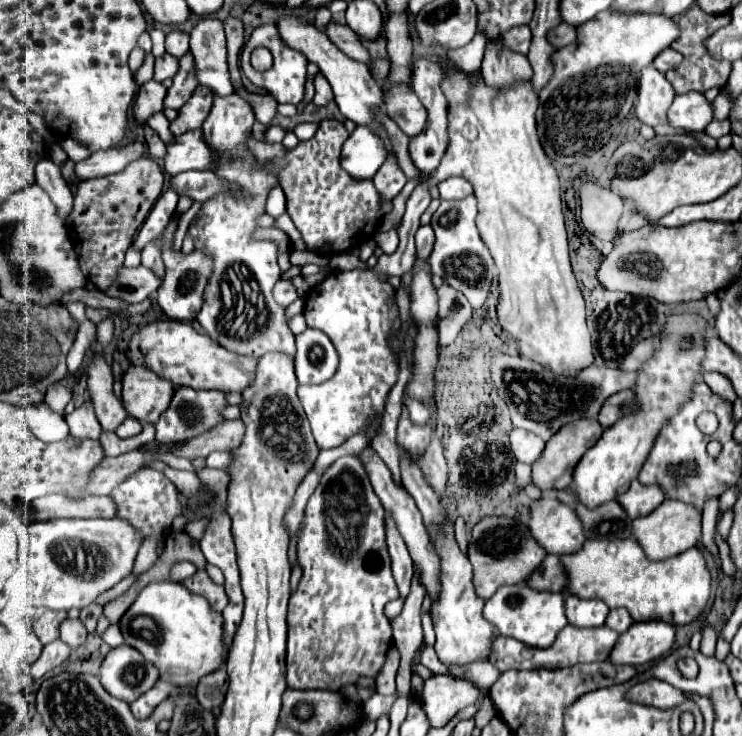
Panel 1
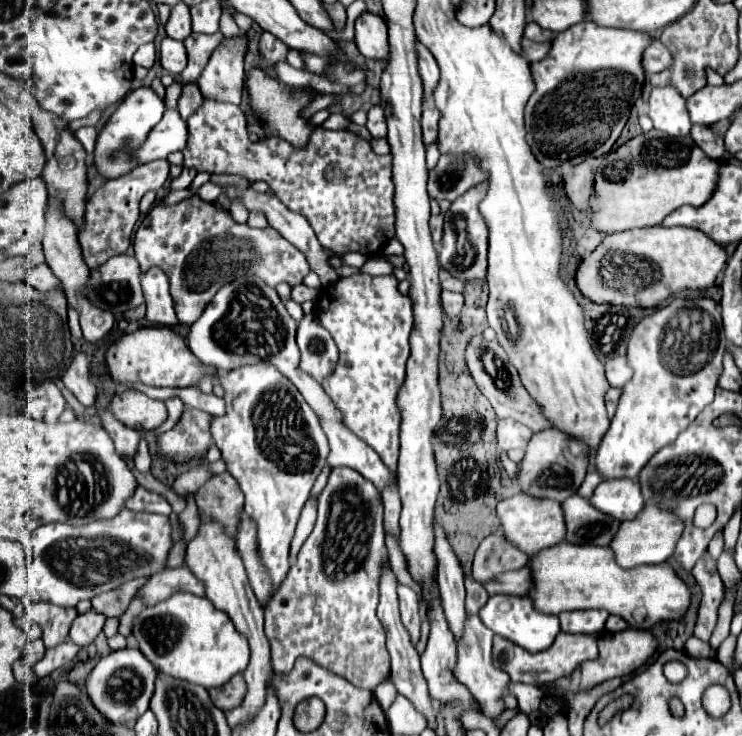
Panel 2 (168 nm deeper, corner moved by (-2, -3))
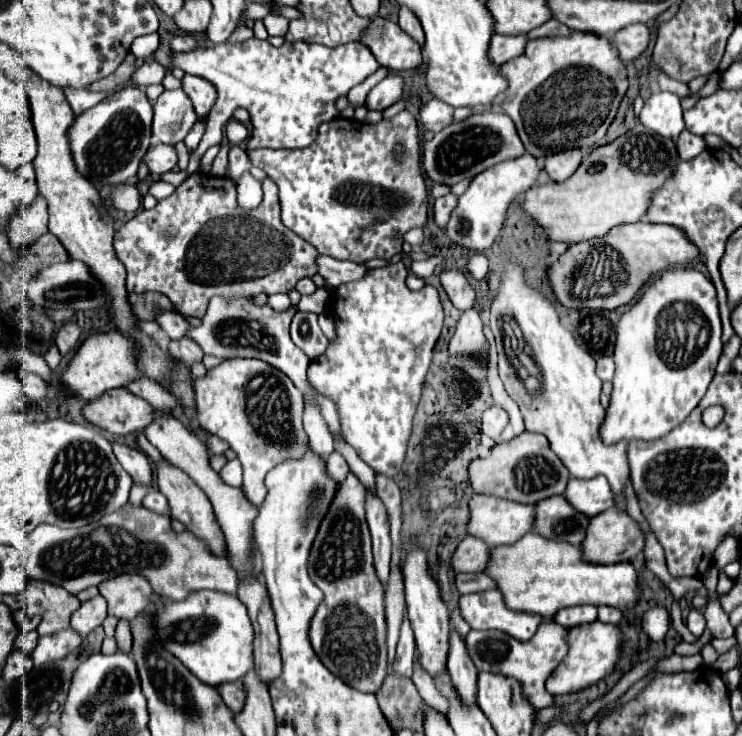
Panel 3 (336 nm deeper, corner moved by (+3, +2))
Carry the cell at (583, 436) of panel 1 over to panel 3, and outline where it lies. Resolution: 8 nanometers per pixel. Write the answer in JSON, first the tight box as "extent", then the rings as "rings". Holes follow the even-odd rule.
{"extent":[468,431,570,505],"rings":[[[524,431],[510,441],[496,441],[488,457],[476,457],[468,465],[468,481],[474,493],[496,495],[528,505],[564,493],[568,479],[570,473],[562,465],[562,461],[556,455],[552,455],[548,439],[530,431]]]}

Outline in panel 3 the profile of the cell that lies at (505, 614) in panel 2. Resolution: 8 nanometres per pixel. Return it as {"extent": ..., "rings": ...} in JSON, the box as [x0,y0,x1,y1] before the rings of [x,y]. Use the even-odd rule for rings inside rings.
{"extent":[458,591,542,641],"rings":[[[482,591],[472,595],[462,595],[458,601],[462,619],[472,629],[498,629],[512,635],[518,641],[528,641],[542,623],[540,615],[520,613],[504,607],[502,595],[498,591]]]}

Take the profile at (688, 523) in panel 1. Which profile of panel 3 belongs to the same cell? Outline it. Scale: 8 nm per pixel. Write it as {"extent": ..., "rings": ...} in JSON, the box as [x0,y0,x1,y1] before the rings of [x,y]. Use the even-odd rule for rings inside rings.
{"extent":[580,507,644,563],"rings":[[[612,507],[592,517],[580,549],[588,563],[620,563],[644,549],[644,533],[628,513]]]}

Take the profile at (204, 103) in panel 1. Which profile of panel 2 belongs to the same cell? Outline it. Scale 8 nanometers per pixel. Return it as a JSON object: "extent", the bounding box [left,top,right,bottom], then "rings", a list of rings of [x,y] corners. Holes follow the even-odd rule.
{"extent":[179,84,203,120],"rings":[[[187,84],[183,88],[183,94],[179,98],[179,114],[183,120],[189,120],[189,116],[193,116],[193,112],[197,112],[197,108],[203,104],[203,96],[197,88],[197,84]]]}

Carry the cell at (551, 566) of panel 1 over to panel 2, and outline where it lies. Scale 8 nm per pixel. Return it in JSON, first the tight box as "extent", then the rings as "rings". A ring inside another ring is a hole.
{"extent":[485,566,533,596],"rings":[[[525,566],[521,570],[513,570],[513,572],[505,572],[501,576],[497,576],[495,580],[485,584],[485,590],[489,594],[513,594],[513,596],[527,596],[529,590],[533,588],[533,576],[531,576],[531,568]]]}

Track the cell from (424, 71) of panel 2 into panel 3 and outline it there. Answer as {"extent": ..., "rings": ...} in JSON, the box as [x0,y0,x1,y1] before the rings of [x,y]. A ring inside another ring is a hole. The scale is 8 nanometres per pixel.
{"extent":[398,7,424,45],"rings":[[[400,7],[400,23],[398,23],[414,41],[418,41],[420,45],[424,45],[424,31],[420,27],[420,19],[416,19],[416,15],[412,15],[412,11],[408,11],[408,7]]]}

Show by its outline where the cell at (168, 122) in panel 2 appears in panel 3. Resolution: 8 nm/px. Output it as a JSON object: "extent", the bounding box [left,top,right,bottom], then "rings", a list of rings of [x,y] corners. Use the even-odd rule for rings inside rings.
{"extent":[154,89,196,145],"rings":[[[182,89],[164,91],[154,103],[154,139],[176,145],[196,123],[196,111]]]}

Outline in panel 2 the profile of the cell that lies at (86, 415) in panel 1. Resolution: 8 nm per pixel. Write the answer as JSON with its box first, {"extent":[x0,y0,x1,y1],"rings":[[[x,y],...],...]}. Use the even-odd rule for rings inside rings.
{"extent":[63,354,97,408],"rings":[[[77,354],[69,366],[69,370],[63,374],[63,384],[75,394],[75,398],[85,406],[91,408],[95,404],[97,390],[93,382],[89,380],[89,362],[85,354]]]}

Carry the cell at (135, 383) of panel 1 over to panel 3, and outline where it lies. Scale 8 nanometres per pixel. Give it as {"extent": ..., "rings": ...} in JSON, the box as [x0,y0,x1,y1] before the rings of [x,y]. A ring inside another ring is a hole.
{"extent":[82,387,152,435],"rings":[[[122,387],[86,403],[82,417],[112,435],[128,435],[142,431],[152,421],[152,407]]]}

